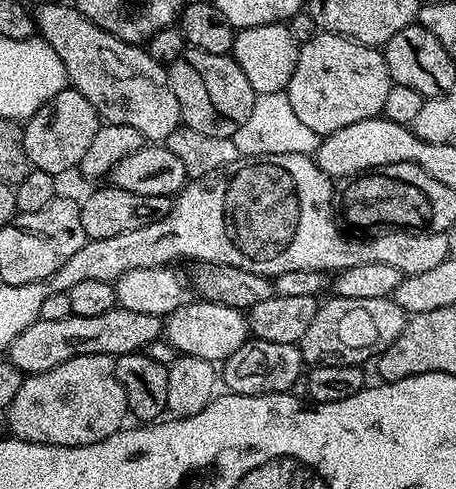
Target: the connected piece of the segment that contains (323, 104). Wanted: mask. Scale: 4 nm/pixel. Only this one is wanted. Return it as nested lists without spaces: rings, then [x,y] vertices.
[[[320,32],[312,40],[301,43],[296,72],[292,72],[292,80],[284,92],[290,97],[290,103],[292,109],[296,111],[297,118],[306,127],[312,128],[312,132],[325,136],[340,128],[348,128],[348,124],[379,117],[391,85],[386,55],[381,49],[365,46],[339,34]]]

